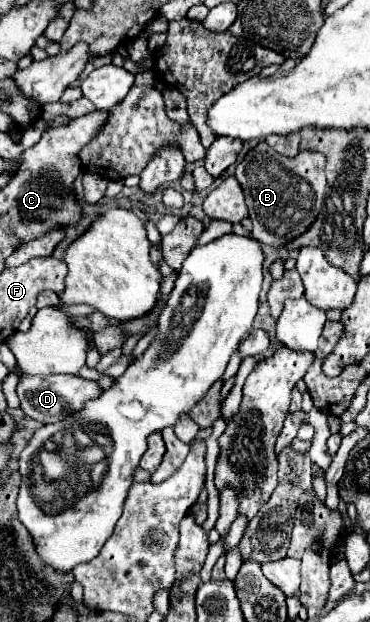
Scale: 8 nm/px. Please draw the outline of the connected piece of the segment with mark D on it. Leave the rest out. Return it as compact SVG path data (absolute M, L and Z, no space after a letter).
M51 375L51 377L19 377L17 397L21 401L21 409L27 417L39 423L57 423L65 417L77 413L85 401L91 401L101 395L101 387L97 381L87 381L75 375Z

